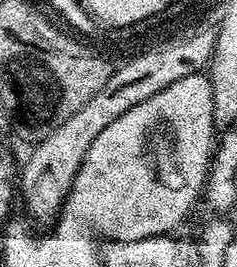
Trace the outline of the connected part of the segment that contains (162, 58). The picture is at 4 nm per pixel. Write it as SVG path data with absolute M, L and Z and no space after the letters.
M206 26L195 28L190 36L164 45L162 51L146 51L137 57L127 58L121 64L124 65L121 69L113 68L106 87L102 87L102 91L98 91L98 95L94 95L94 99L90 99L90 103L86 103L82 111L74 111L74 115L70 115L70 119L66 119L62 127L54 127L50 135L31 146L32 154L25 165L23 162L18 173L18 197L21 202L24 200L24 209L33 222L56 221L86 159L86 151L90 151L94 139L98 139L98 135L106 131L106 127L110 127L110 123L114 123L118 115L126 115L130 107L138 107L138 103L150 99L150 95L158 95L158 91L171 83L201 72L209 64L217 30L213 26Z

